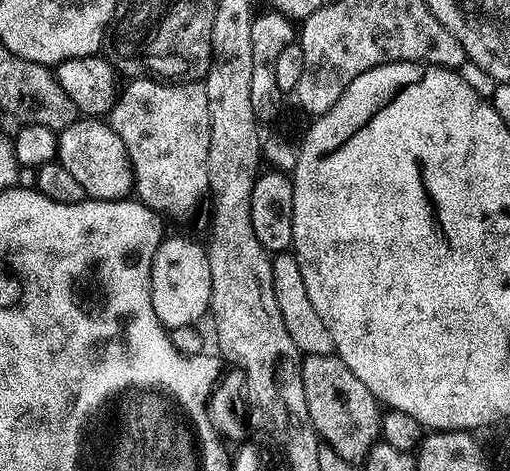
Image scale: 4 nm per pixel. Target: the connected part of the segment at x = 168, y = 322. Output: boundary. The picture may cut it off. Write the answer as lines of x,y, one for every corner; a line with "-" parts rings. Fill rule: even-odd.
163,237
160,248
156,248
154,259
150,265
150,291
152,292
152,308
156,308
156,316
167,331
181,326
194,326
202,317
207,317
212,296
212,268
208,264
207,247
190,238

